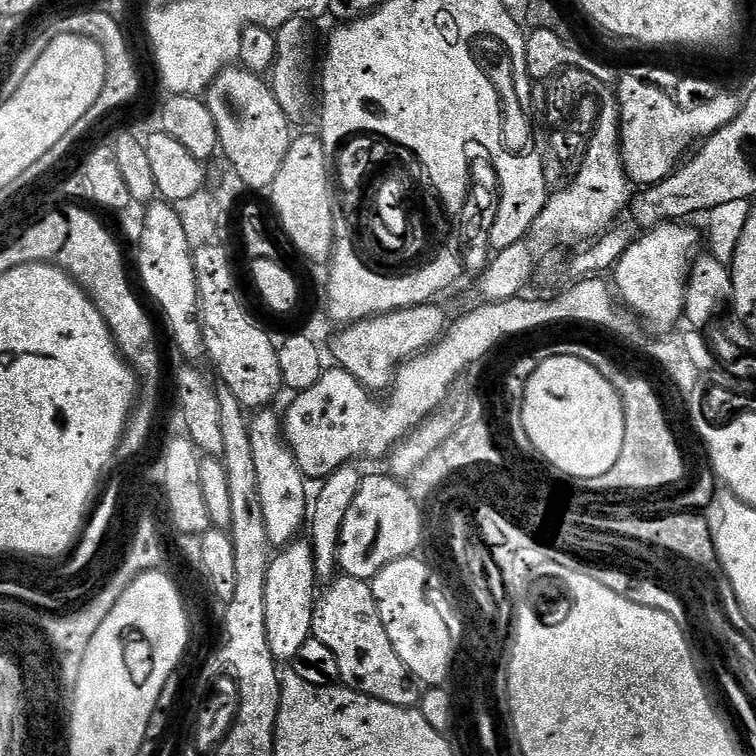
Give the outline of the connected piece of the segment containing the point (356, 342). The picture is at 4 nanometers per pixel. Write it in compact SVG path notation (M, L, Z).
M429 302L413 308L399 308L396 312L383 312L380 316L341 327L341 332L332 340L332 356L336 359L333 361L345 368L369 392L387 393L396 379L397 368L421 352L428 351L444 335L446 319L438 305Z

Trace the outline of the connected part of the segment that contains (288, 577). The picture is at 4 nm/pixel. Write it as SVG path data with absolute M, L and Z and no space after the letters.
M297 538L279 549L280 556L273 555L268 561L266 574L266 642L270 642L270 654L277 662L292 662L306 640L312 635L312 615L316 609L318 577L314 566L314 550L307 539Z

